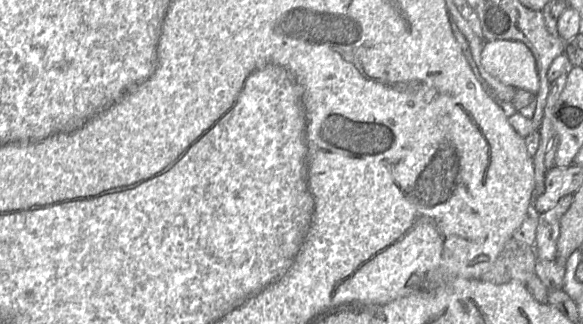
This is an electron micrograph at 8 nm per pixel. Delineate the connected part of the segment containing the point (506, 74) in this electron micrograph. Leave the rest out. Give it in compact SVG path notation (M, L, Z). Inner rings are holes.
M518 40L488 41L482 50L485 71L504 84L536 94L540 79L531 50Z

